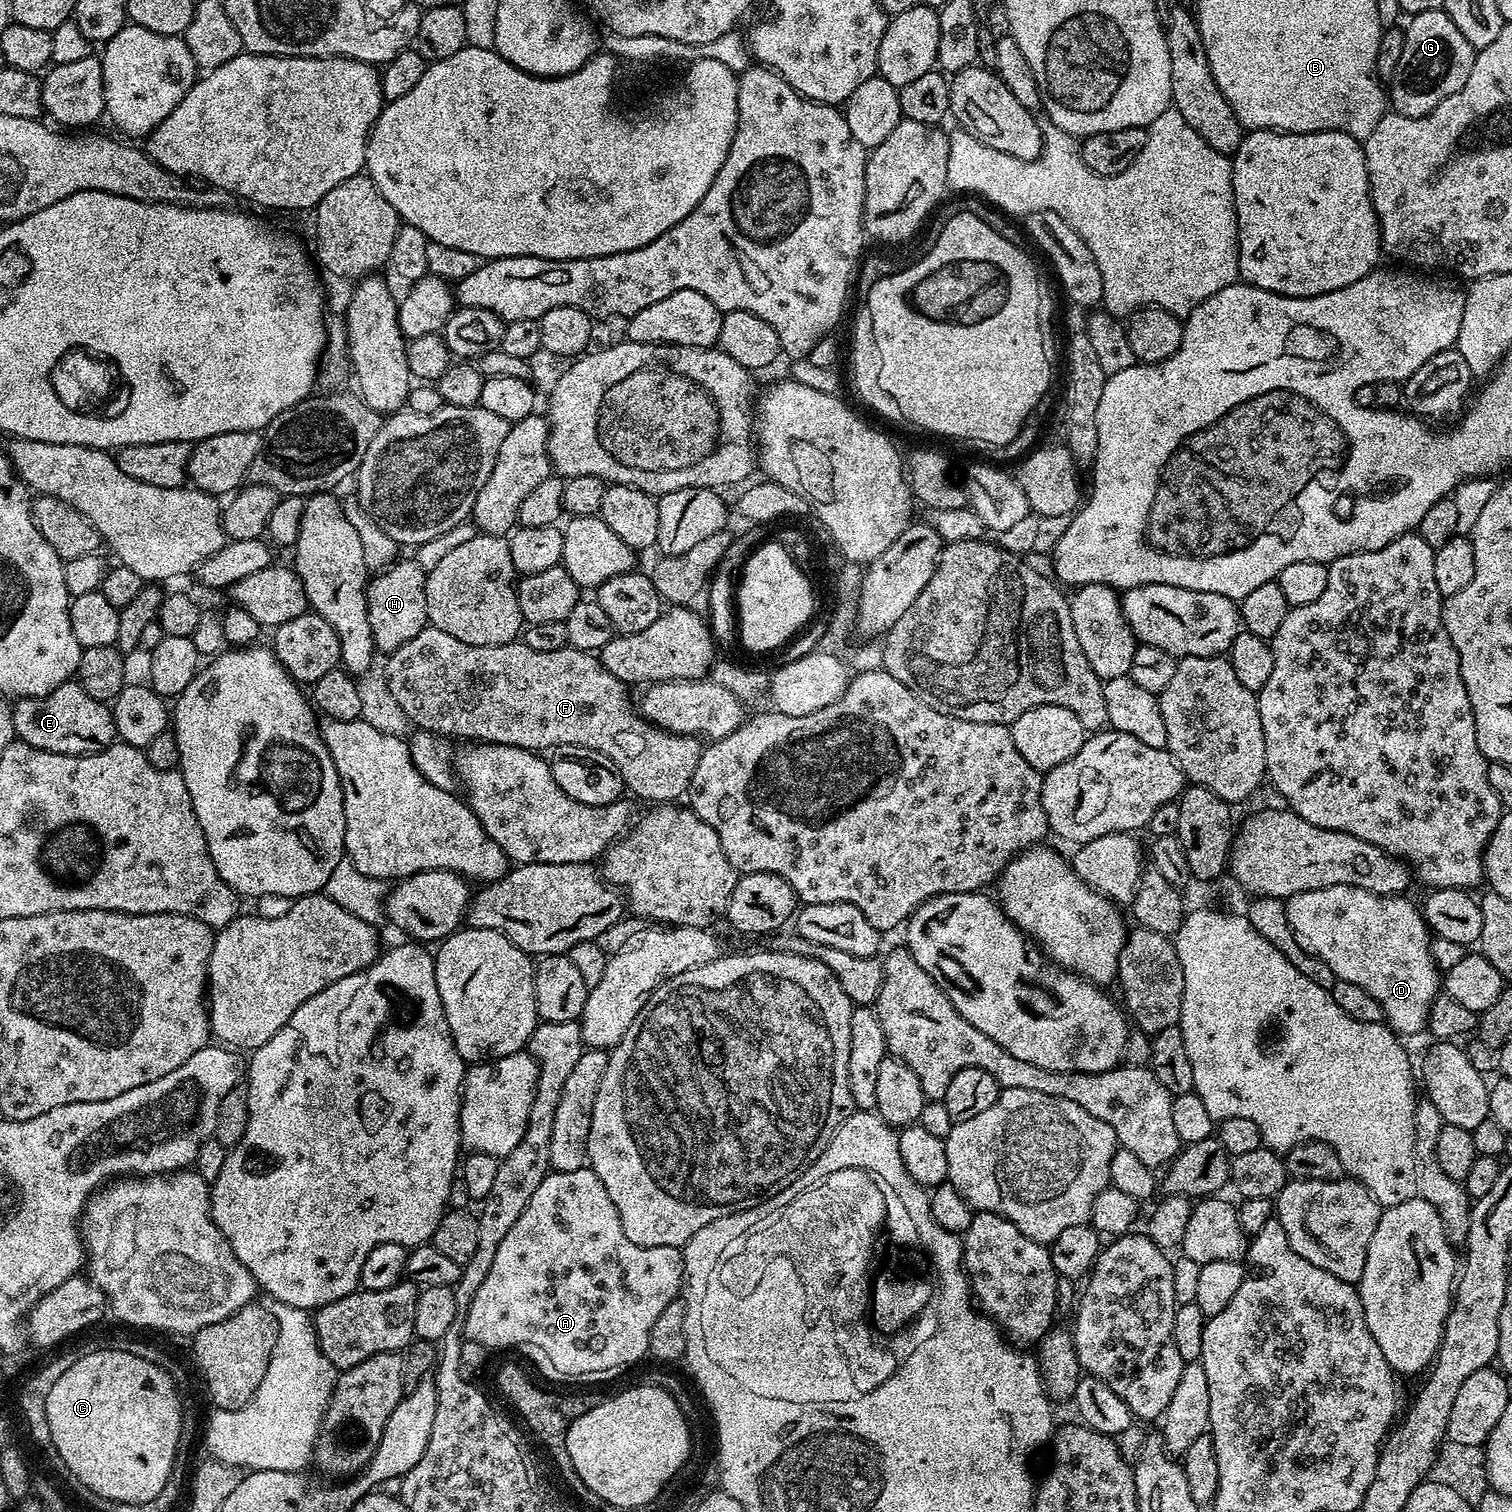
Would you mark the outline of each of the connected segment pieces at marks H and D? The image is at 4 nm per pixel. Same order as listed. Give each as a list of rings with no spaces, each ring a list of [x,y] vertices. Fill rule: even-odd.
[[[415,558],[397,559],[395,564],[375,573],[369,579],[366,606],[370,618],[370,630],[374,634],[374,642],[381,653],[390,654],[398,650],[414,634],[418,634],[426,626],[428,615],[422,599],[424,595],[424,568],[418,566]]]
[[[1353,884],[1330,886],[1322,890],[1299,892],[1288,897],[1284,909],[1292,931],[1311,951],[1320,957],[1330,970],[1334,970],[1337,980],[1354,982],[1362,986],[1370,998],[1378,1002],[1384,1011],[1384,1020],[1393,1032],[1401,1037],[1416,1036],[1428,1027],[1430,1006],[1442,992],[1442,973],[1432,957],[1433,935],[1424,921],[1424,913],[1408,901],[1407,895],[1379,896],[1370,890],[1362,890]]]

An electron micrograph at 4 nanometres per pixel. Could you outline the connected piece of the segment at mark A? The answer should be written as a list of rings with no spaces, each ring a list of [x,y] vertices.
[[[591,1167],[565,1172],[549,1171],[548,1177],[534,1190],[534,1198],[522,1210],[522,1218],[510,1226],[506,1238],[498,1246],[498,1254],[494,1254],[494,1262],[490,1262],[490,1271],[478,1286],[478,1294],[470,1302],[468,1311],[462,1316],[462,1332],[465,1337],[478,1342],[483,1348],[537,1348],[552,1363],[556,1372],[564,1376],[592,1376],[595,1372],[612,1372],[615,1368],[624,1368],[627,1364],[636,1364],[648,1356],[650,1330],[654,1330],[654,1322],[670,1302],[674,1302],[684,1286],[684,1254],[674,1246],[638,1246],[638,1242],[630,1242],[626,1238],[626,1230],[622,1230],[622,1222],[618,1218],[618,1210],[614,1210],[614,1202],[610,1202],[610,1194],[606,1194],[606,1186],[594,1174]]]

